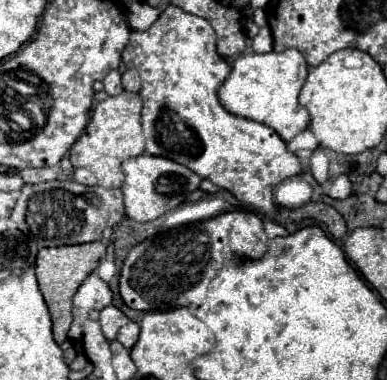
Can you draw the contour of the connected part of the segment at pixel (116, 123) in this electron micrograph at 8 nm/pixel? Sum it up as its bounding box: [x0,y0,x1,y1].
[69,90,145,188]

